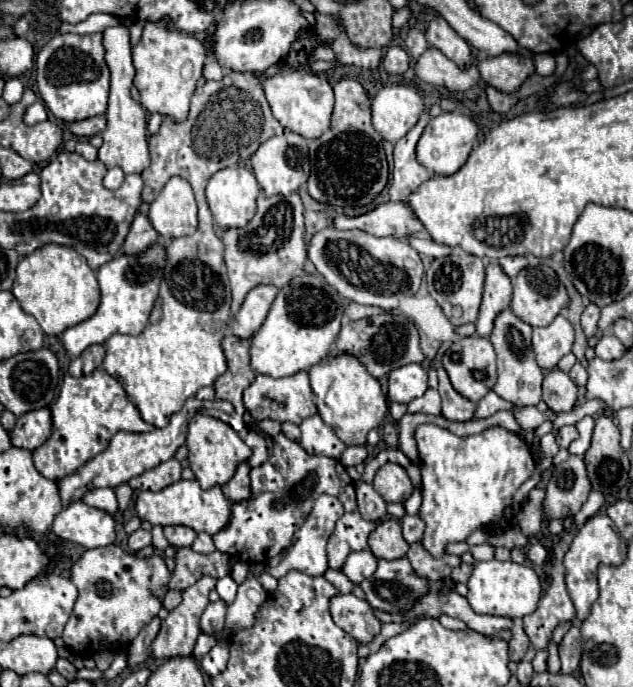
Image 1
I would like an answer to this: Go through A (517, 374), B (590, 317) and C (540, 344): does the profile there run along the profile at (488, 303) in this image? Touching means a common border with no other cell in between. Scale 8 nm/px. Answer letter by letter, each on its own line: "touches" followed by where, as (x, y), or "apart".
A: touches (494, 320)
B: apart
C: apart

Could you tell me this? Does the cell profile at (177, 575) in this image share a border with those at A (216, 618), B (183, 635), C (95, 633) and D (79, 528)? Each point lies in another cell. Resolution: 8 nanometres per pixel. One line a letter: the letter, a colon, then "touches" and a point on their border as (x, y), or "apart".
A: apart
B: touches (200, 578)
C: touches (168, 581)
D: apart

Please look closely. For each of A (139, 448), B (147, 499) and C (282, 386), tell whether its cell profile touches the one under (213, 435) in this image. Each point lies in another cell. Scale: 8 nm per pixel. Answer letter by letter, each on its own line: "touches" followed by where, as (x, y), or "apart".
A: touches (210, 416)
B: touches (205, 488)
C: apart

